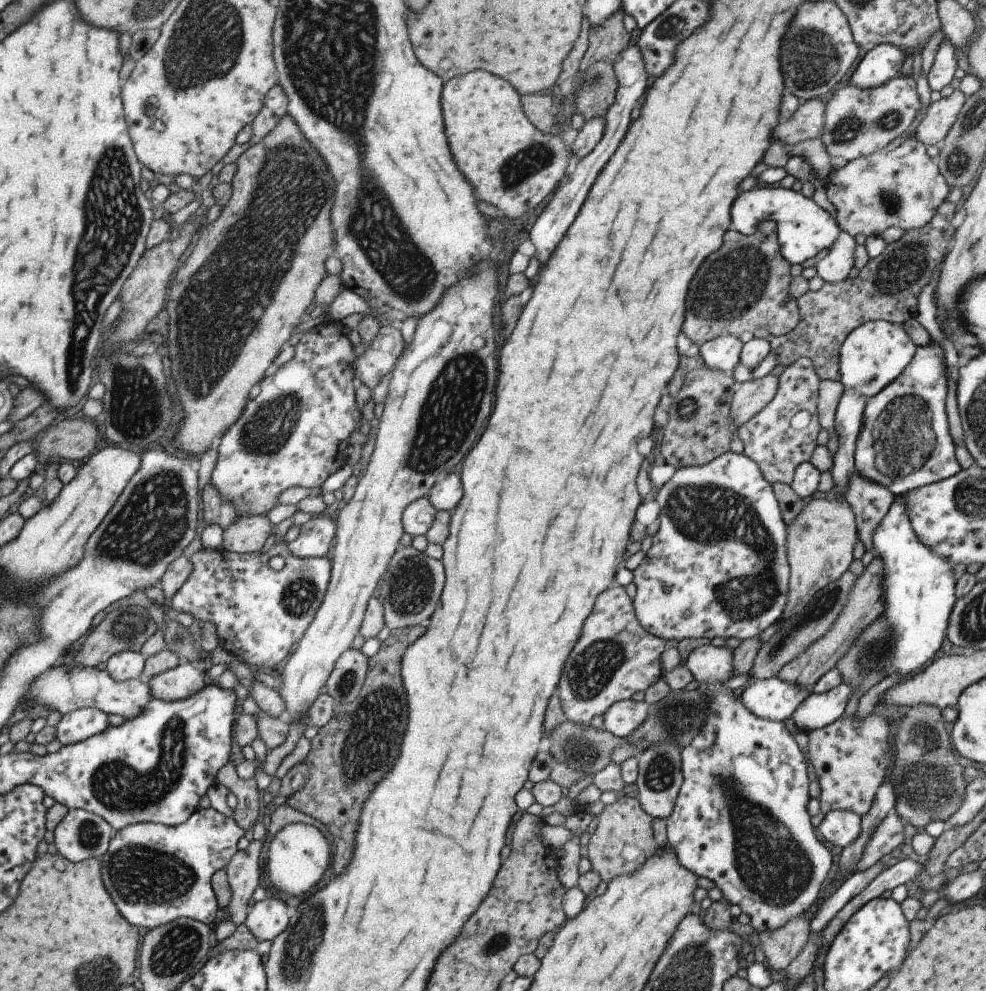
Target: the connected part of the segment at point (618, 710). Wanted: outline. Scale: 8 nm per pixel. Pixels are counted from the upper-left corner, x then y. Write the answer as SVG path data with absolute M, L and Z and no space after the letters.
M631 699L615 702L603 714L603 729L613 737L627 737L644 723L649 707L644 701L635 702Z

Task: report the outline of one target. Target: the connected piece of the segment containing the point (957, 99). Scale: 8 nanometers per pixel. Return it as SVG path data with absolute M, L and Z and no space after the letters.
M954 88L947 98L930 103L925 116L915 128L913 138L919 140L926 148L939 144L957 120L964 100L963 94Z

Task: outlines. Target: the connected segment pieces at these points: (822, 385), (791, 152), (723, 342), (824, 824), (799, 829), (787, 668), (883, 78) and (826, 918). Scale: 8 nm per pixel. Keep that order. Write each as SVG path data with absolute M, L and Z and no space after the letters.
M821 379L817 390L817 418L821 429L825 429L829 434L829 440L825 448L829 452L837 450L837 438L833 429L834 413L842 396L842 385L835 380Z
M818 138L813 140L803 140L787 146L787 157L801 156L807 158L814 174L821 181L825 181L835 171L831 169L831 158L829 154L823 148Z
M725 334L706 341L698 348L698 356L706 368L731 374L738 364L742 343L737 337Z
M831 810L825 814L823 821L818 826L823 840L827 840L833 846L849 846L853 840L859 838L861 832L861 818L853 812L845 810Z
M698 646L695 648L685 660L685 667L691 674L691 678L698 682L697 690L701 692L705 700L705 708L707 708L707 716L703 726L696 730L697 734L693 736L693 740L689 742L689 746L680 750L682 782L679 786L677 797L675 798L673 808L669 812L669 816L665 818L667 832L667 844L669 848L675 852L675 858L680 866L683 866L689 872L697 874L697 877L707 878L713 886L719 889L723 898L729 905L738 906L741 913L747 914L751 920L749 925L753 930L761 932L761 930L777 930L781 928L789 918L793 916L808 915L818 898L822 888L826 884L833 867L836 864L836 858L829 854L829 850L823 847L813 834L813 826L811 826L810 817L807 814L807 802L810 799L808 794L807 770L805 758L801 754L797 744L783 726L781 721L765 720L765 718L757 718L755 714L751 714L743 704L741 704L741 696L733 697L733 688L729 688L729 679L733 676L733 655L729 648L716 646Z
M874 556L873 560L864 566L860 576L857 576L853 580L853 586L849 590L849 596L847 596L847 604L843 606L843 610L839 612L837 620L833 622L833 626L825 632L824 636L821 636L818 640L811 642L805 648L805 651L799 656L795 656L793 660L789 660L776 675L779 680L785 680L785 682L793 682L793 684L799 684L799 686L805 686L807 690L811 690L815 685L815 682L827 672L831 670L833 666L837 663L837 660L841 658L849 644L855 640L855 636L865 628L869 626L875 618L879 617L881 614L881 596L883 596L883 566L881 566L881 558Z
M879 44L867 51L859 60L847 84L859 90L881 86L903 71L908 65L903 62L909 58L910 55L905 52L905 49L897 48L893 44Z
M880 859L872 864L867 870L853 873L839 888L831 895L819 908L814 918L810 919L810 932L816 933L824 928L831 921L833 916L849 902L854 896L859 894L886 866L885 860Z

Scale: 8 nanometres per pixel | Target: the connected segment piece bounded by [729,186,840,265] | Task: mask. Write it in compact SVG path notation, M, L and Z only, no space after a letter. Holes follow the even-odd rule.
M767 186L743 192L735 198L729 216L731 216L731 230L744 234L753 233L757 224L763 220L773 222L781 257L787 260L789 265L801 265L820 250L829 248L840 232L833 217L811 198L802 196L797 188L785 190L785 188ZM741 214L743 214L743 228L741 228Z

